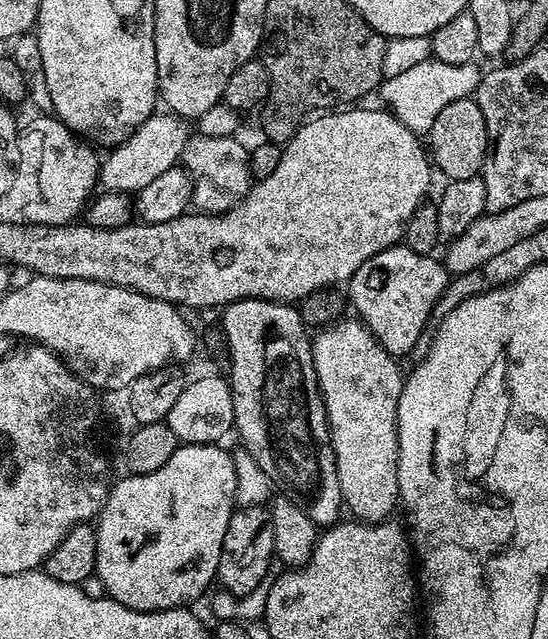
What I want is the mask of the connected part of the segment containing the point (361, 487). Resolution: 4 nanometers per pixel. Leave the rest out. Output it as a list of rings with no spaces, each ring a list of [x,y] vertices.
[[[343,317],[338,322],[330,324],[329,327],[321,328],[315,335],[318,336],[313,336],[312,339],[314,368],[316,369],[318,384],[322,390],[326,420],[330,426],[330,444],[332,445],[332,453],[336,457],[336,477],[340,477],[342,502],[345,510],[354,514],[351,516],[355,520],[364,523],[385,523],[393,516],[390,514],[393,513],[394,506],[397,508],[400,503],[398,497],[398,406],[400,405],[400,393],[404,382],[404,371],[398,368],[399,360],[395,356],[389,355],[384,349],[384,345],[380,345],[380,341],[376,341],[373,333],[357,318]]]

